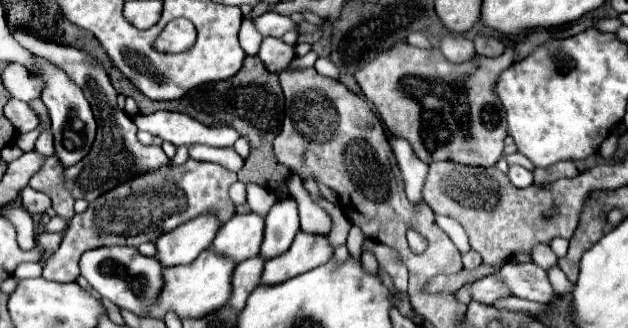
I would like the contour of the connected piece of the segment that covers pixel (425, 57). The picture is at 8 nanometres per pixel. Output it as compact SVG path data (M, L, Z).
M590 19L586 21L578 21L566 29L544 29L544 31L530 31L528 39L522 43L516 43L514 47L508 47L504 55L500 57L476 57L468 63L448 63L448 59L444 59L444 55L438 49L418 49L412 47L408 43L396 43L396 47L392 47L386 53L380 53L372 63L364 65L358 73L356 73L356 81L362 89L362 93L366 95L368 101L374 103L374 107L378 109L384 125L388 127L388 131L396 137L404 137L414 153L424 161L424 163L434 163L434 161L454 161L454 163L462 163L462 165L472 165L472 167L492 167L498 163L498 159L502 157L504 151L504 139L508 135L508 123L506 123L506 111L504 105L500 103L498 95L494 93L498 75L502 71L506 71L512 63L516 63L518 59L526 59L532 51L536 51L540 45L544 45L548 39L562 39L562 37L570 37L576 35L584 29L588 29L592 25Z

